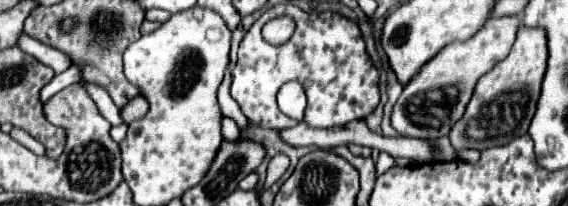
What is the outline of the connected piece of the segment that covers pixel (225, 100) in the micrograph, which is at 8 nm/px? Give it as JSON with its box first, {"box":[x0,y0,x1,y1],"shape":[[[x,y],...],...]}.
{"box":[218,70,250,130],"shape":[[[226,70],[226,76],[224,76],[224,84],[220,86],[218,90],[218,102],[220,102],[220,108],[222,108],[222,114],[226,118],[232,118],[240,130],[246,130],[250,126],[250,122],[244,118],[242,110],[238,108],[236,100],[232,100],[230,96],[230,70]]]}

